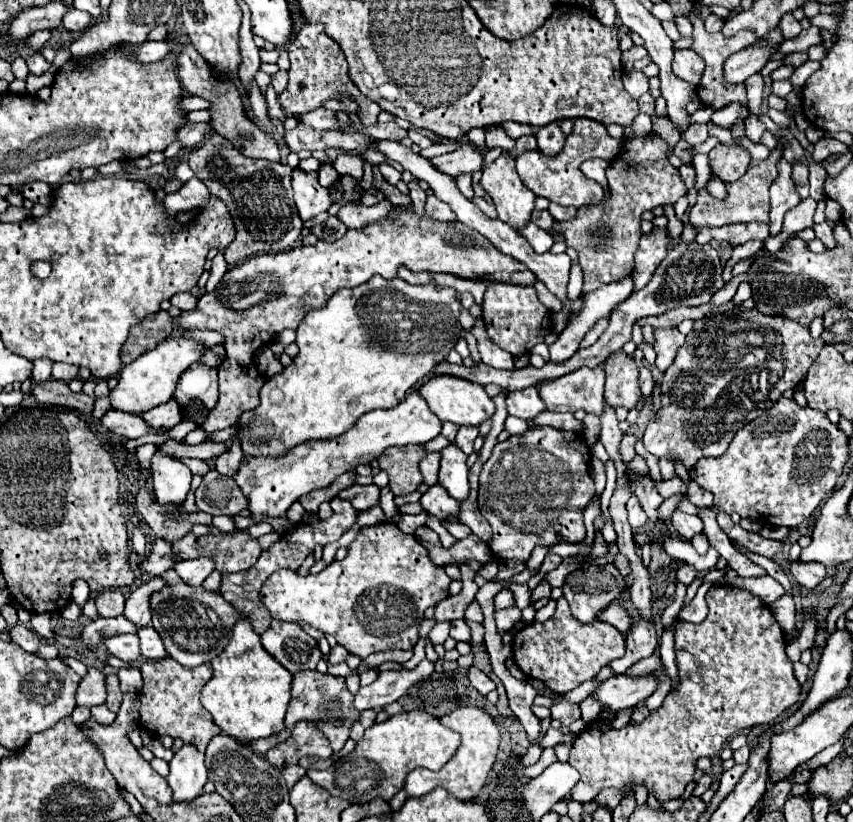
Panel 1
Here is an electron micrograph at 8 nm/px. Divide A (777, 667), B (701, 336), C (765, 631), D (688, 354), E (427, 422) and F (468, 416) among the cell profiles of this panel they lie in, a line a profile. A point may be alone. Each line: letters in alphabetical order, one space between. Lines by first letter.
A C
B D
E
F

